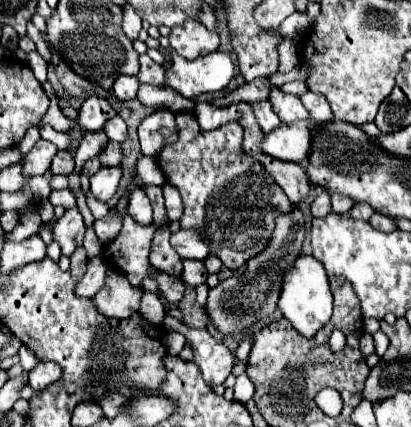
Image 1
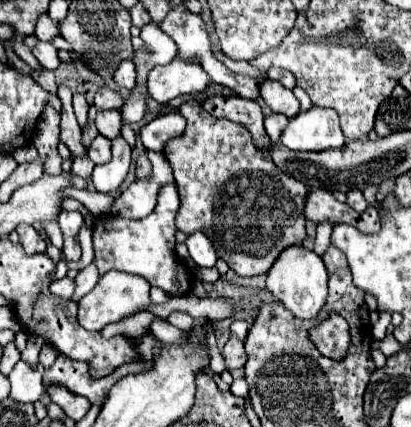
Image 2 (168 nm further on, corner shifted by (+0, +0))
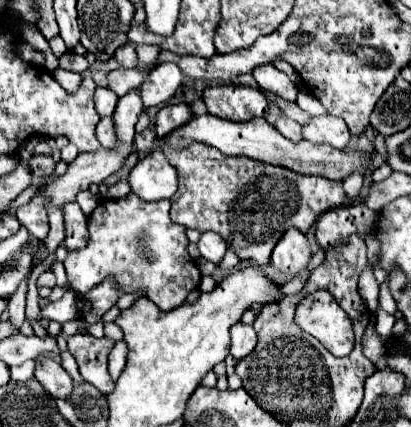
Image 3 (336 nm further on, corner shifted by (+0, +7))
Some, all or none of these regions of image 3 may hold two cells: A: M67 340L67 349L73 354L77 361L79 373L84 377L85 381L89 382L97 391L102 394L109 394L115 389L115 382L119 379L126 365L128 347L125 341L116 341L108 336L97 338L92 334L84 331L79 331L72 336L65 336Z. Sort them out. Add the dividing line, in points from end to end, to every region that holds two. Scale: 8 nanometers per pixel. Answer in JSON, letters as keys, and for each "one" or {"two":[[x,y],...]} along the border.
{"A":{"two":[[116,341],[107,357],[108,374],[114,383]]}}

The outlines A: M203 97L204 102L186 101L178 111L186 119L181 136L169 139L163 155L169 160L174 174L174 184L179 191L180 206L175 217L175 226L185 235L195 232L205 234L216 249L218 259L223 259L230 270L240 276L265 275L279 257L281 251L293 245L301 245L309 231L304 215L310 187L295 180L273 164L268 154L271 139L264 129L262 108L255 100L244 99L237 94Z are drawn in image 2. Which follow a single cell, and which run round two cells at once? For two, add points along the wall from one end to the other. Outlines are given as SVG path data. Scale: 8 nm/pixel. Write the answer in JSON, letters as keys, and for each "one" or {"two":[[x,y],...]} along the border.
{"A":{"two":[[202,103],[201,106],[214,116],[242,125],[251,135],[252,142],[267,152]]}}

